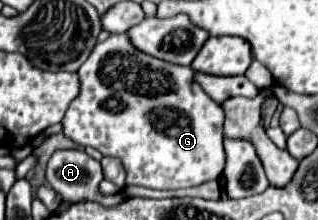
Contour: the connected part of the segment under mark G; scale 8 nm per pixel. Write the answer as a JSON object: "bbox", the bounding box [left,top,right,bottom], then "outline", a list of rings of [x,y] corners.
{"bbox":[62,33,224,189],"outline":[[[122,33],[122,35],[110,35],[104,43],[98,43],[94,47],[94,51],[90,53],[90,57],[84,61],[84,65],[78,69],[78,75],[80,75],[80,95],[72,101],[72,105],[68,107],[68,111],[64,115],[64,121],[62,121],[64,133],[66,133],[66,137],[70,137],[72,141],[76,141],[82,147],[90,145],[90,147],[98,149],[102,155],[122,159],[122,163],[126,167],[126,173],[128,173],[126,175],[126,185],[142,185],[142,187],[150,187],[150,189],[182,189],[182,187],[200,185],[200,183],[210,181],[210,179],[218,179],[218,175],[222,175],[222,171],[224,171],[224,147],[222,147],[222,141],[224,141],[224,133],[222,133],[224,111],[218,103],[214,103],[202,91],[200,85],[196,85],[192,81],[192,77],[194,77],[192,67],[172,65],[172,63],[160,61],[160,59],[154,59],[146,53],[140,53],[134,47],[130,47],[128,37]]]}

